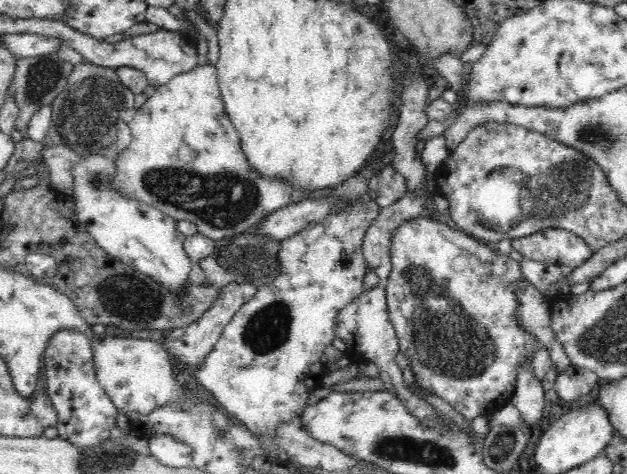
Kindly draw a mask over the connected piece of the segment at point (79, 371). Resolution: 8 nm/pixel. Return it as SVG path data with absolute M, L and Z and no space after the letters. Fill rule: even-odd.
M63 328L47 342L42 361L46 368L48 395L58 412L58 436L79 449L101 444L109 438L116 427L116 416L119 413L97 380L93 349L89 342L90 338L86 334Z

